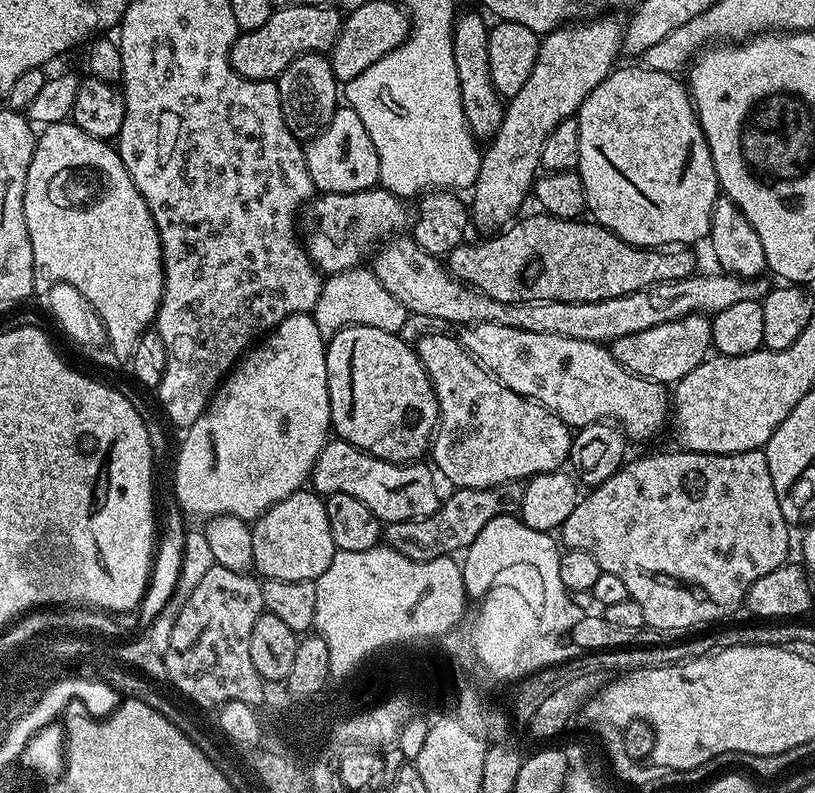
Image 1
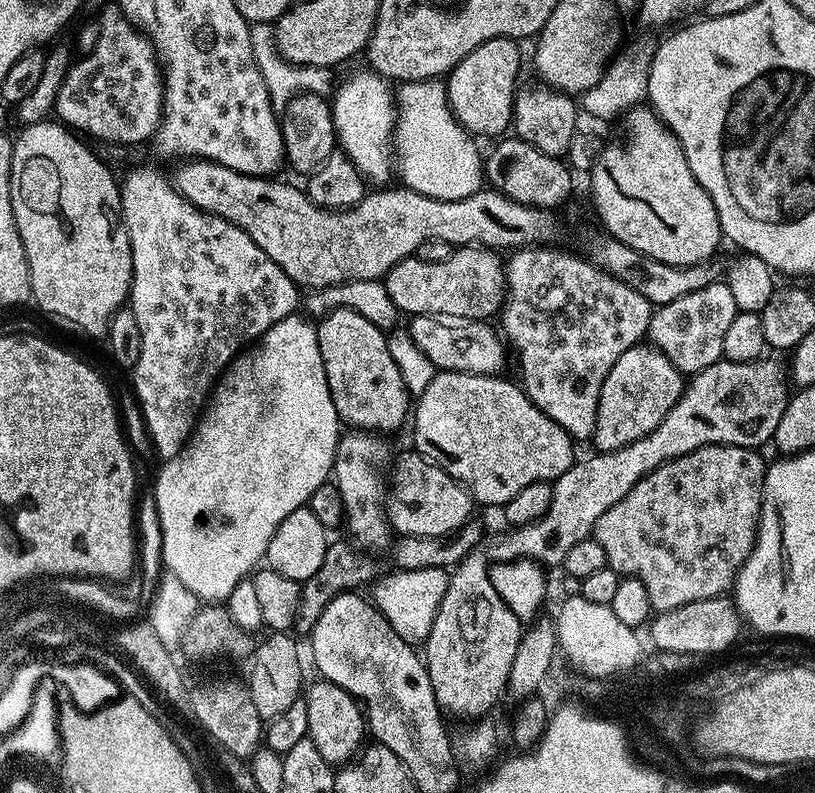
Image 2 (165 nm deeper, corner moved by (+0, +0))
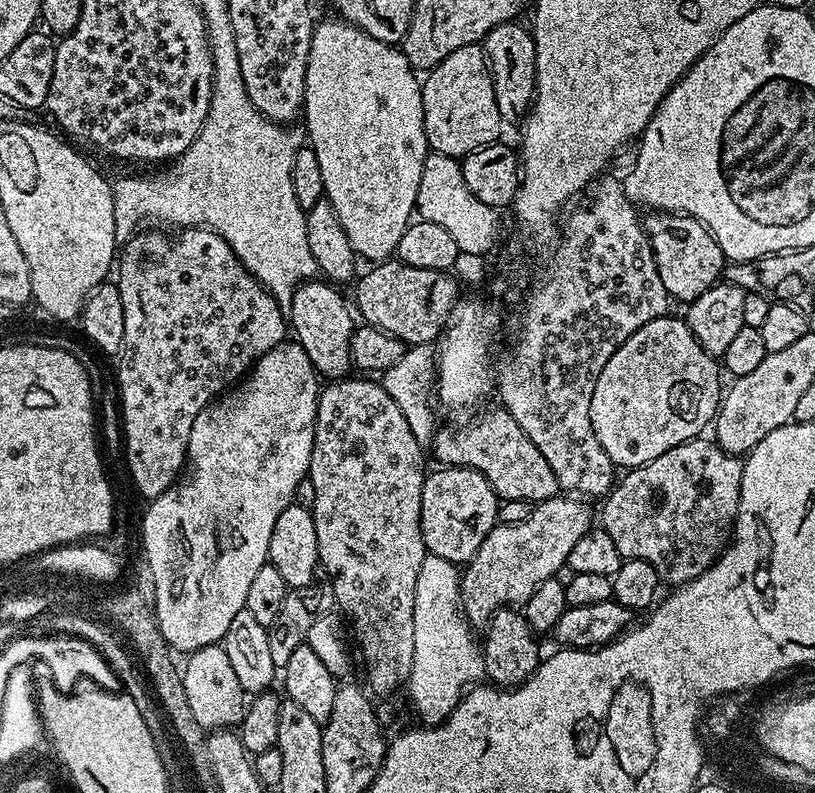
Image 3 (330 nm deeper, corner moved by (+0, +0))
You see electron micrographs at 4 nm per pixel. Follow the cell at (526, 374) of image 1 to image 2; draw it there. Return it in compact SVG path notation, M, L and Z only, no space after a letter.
M422 314L407 321L406 331L413 339L414 345L422 350L436 370L446 372L464 372L468 376L495 376L503 373L504 363L510 360L510 352L502 339L501 333L491 328L491 323L474 318L457 318L454 314Z

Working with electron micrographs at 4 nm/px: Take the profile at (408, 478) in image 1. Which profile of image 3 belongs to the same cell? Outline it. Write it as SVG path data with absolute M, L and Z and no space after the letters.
M440 466L437 469L437 472L429 471L424 478L422 514L420 515L424 546L431 555L446 558L454 565L464 566L474 558L474 554L478 550L478 546L482 546L486 534L490 534L490 530L495 528L498 523L496 518L498 497L491 482L478 470L451 466Z

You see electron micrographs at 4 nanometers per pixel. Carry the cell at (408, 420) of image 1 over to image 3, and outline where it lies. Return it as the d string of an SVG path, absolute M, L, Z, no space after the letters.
M320 278L305 280L296 287L290 301L290 328L296 331L295 339L310 354L310 362L316 367L317 373L329 381L338 380L353 371L350 342L354 331L352 324L353 309L335 292L331 283Z

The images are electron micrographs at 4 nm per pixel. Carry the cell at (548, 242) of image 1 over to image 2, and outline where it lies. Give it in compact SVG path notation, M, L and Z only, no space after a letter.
M460 246L451 254L450 258L442 258L442 262L426 262L409 258L398 262L382 278L386 286L386 294L390 294L390 302L394 302L397 313L408 312L409 317L422 314L454 314L457 318L474 318L487 321L488 316L494 317L501 311L505 302L505 261L499 260L497 253L490 248L479 246Z

